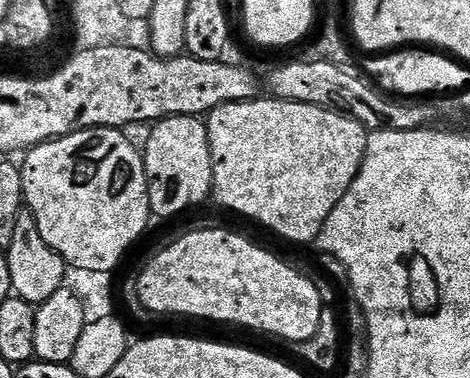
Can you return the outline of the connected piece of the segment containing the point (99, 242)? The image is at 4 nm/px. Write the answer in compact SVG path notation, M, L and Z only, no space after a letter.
M92 127L89 131L75 131L73 135L40 143L23 156L23 202L34 221L38 221L46 245L58 252L68 267L115 272L120 258L143 237L148 219L153 218L144 156L141 148L124 135L127 134L115 127Z

